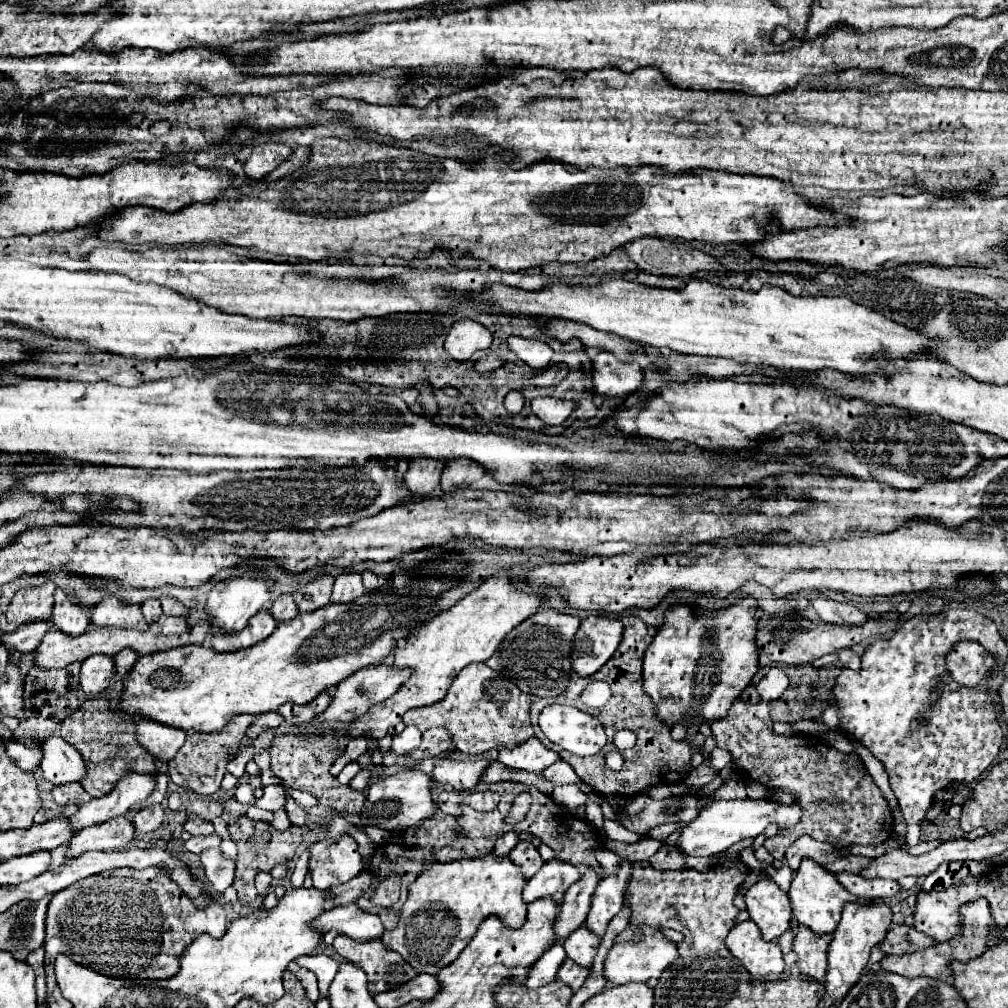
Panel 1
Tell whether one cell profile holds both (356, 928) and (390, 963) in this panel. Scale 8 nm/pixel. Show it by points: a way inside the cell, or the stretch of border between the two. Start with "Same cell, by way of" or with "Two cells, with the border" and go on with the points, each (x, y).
Two cells, with the border (339, 934), (347, 935), (348, 937), (351, 937), (354, 941), (357, 941), (358, 943), (367, 943), (373, 941), (374, 939), (381, 938)

